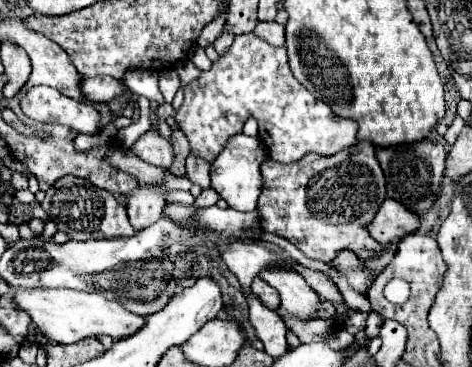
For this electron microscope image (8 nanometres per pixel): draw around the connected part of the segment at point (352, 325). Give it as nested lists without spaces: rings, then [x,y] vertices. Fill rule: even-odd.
[[[350,311],[350,315],[348,315],[348,321],[346,321],[344,329],[346,329],[346,331],[350,331],[350,333],[358,333],[358,331],[362,331],[362,329],[366,327],[366,317],[368,317],[368,313]]]

